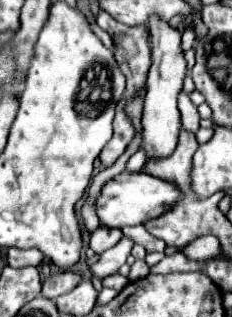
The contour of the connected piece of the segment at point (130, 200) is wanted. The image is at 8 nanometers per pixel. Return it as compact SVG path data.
M121 172L115 178L111 178L109 182L105 182L101 194L95 200L95 212L97 212L101 226L125 228L125 226L145 224L147 220L161 216L179 198L181 198L181 192L177 190L177 186L173 186L169 182L161 182L159 178L153 178L143 172L139 172L139 174Z

